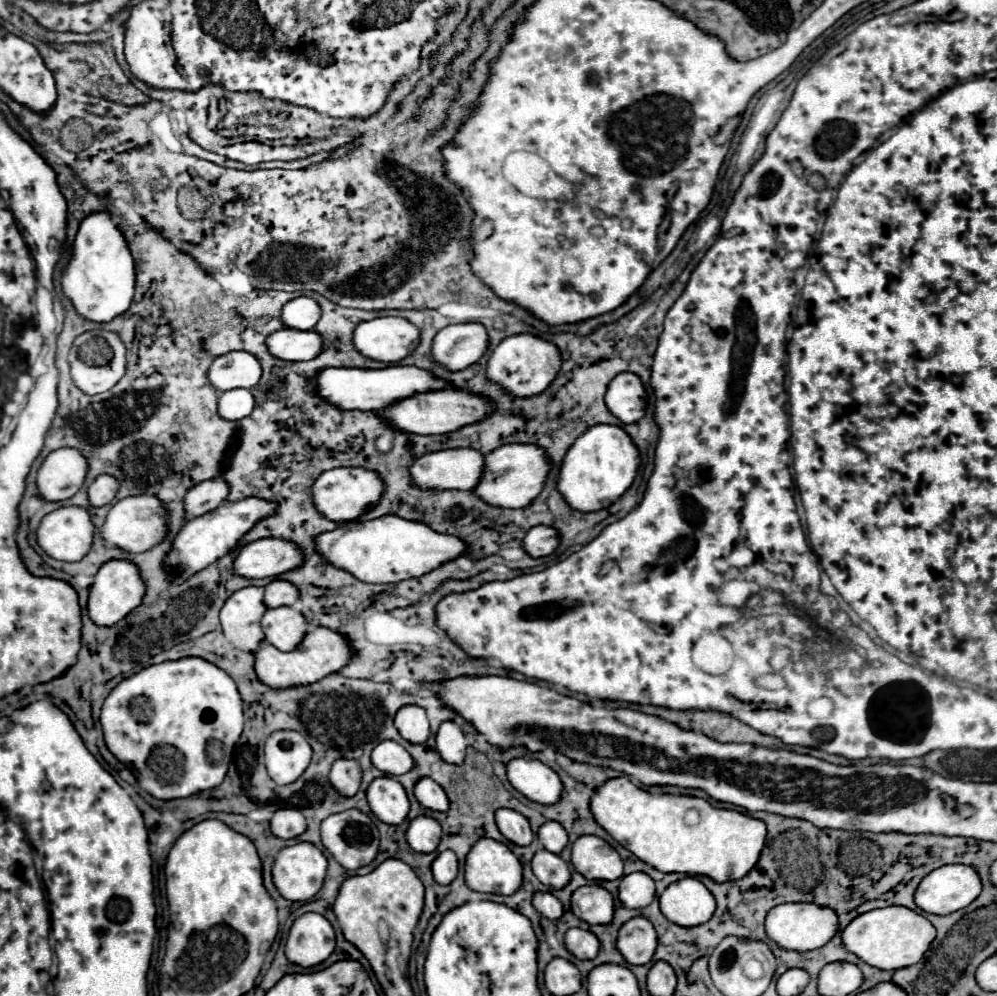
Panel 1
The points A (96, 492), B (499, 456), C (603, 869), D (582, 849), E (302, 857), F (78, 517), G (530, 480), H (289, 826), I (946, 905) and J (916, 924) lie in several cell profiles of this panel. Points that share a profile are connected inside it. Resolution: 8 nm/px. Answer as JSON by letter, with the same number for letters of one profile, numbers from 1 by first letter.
{"A":1,"B":2,"C":3,"D":3,"E":4,"F":5,"G":2,"H":6,"I":7,"J":8}

